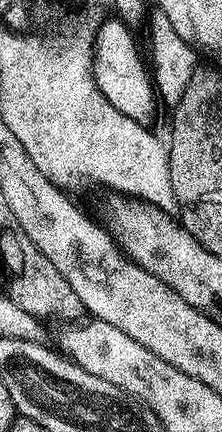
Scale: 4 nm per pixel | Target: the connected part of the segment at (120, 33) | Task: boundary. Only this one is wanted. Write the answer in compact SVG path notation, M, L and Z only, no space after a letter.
M108 17L99 26L95 38L95 84L101 89L103 96L113 105L113 109L121 109L125 117L133 117L133 121L144 125L150 124L155 115L157 92L149 74L148 64L139 56L139 47L135 44L132 30L118 17Z

